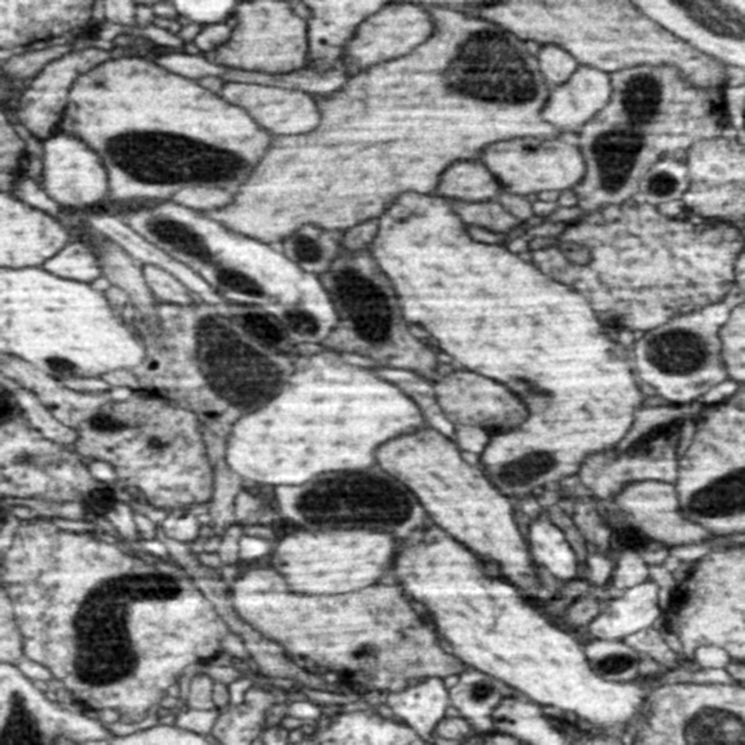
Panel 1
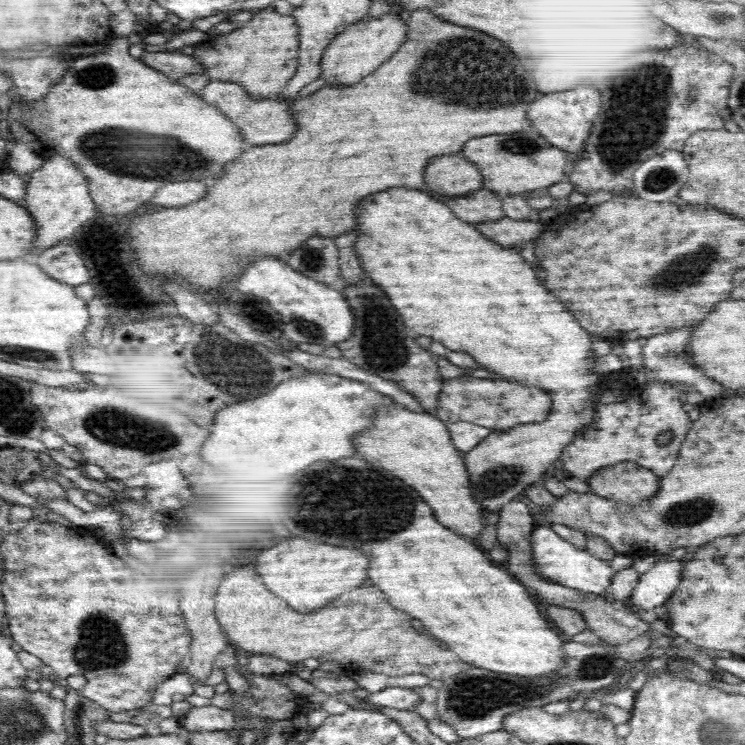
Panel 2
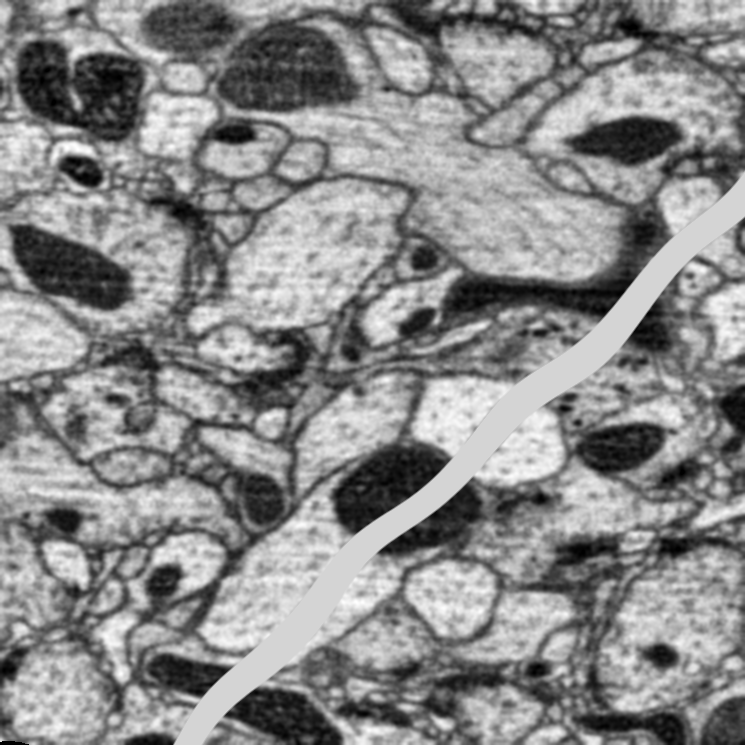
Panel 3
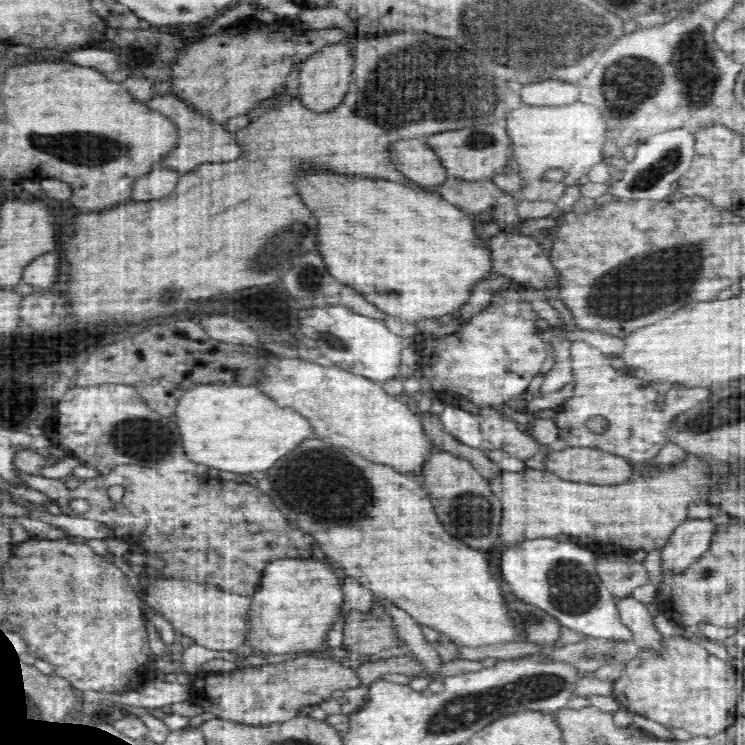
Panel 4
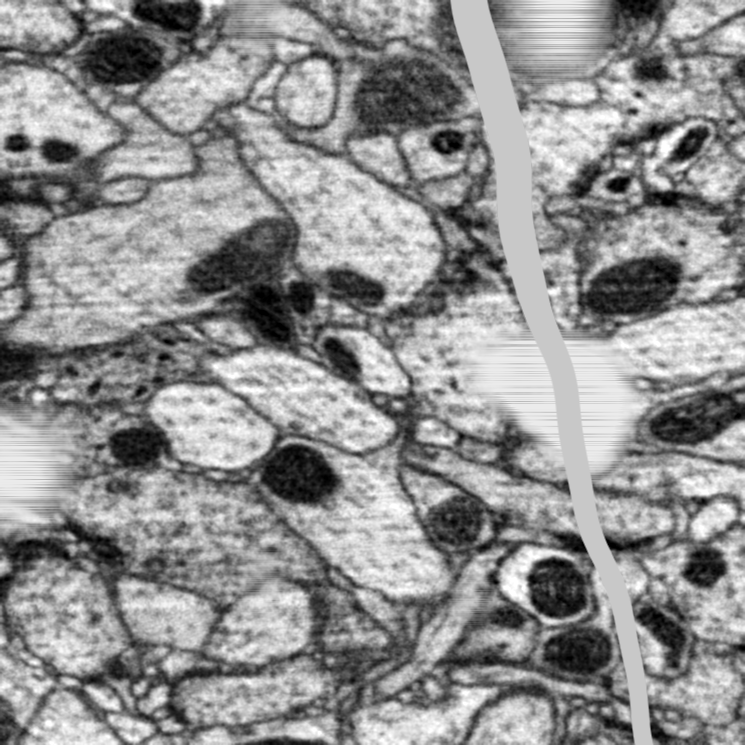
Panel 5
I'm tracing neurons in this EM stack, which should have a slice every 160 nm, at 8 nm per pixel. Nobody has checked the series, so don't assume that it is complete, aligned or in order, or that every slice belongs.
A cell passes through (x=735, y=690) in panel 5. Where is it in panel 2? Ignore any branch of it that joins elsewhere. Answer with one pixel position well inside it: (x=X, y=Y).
(x=677, y=726)

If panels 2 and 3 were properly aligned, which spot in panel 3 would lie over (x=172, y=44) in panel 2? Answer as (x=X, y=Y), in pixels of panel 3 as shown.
(x=565, y=38)

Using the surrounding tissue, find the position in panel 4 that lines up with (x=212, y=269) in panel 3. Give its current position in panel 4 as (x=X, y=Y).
(x=525, y=276)

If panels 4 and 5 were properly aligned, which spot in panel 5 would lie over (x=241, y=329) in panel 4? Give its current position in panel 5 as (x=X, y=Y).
(x=233, y=331)

